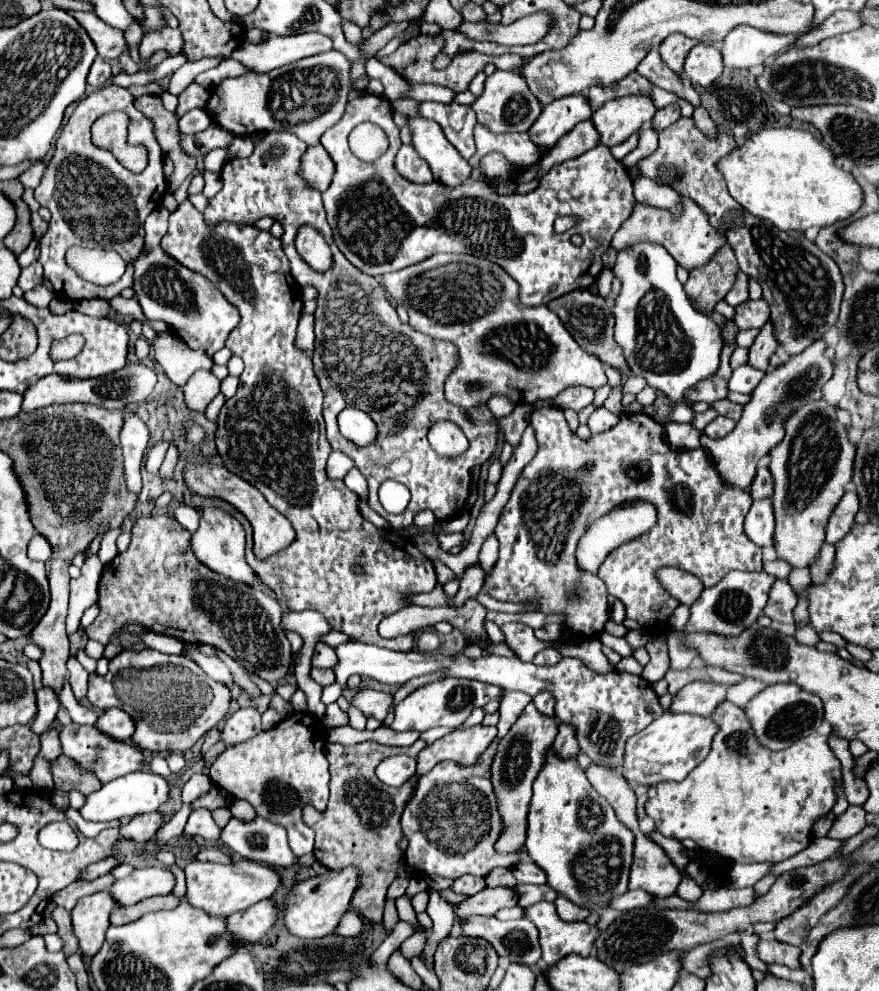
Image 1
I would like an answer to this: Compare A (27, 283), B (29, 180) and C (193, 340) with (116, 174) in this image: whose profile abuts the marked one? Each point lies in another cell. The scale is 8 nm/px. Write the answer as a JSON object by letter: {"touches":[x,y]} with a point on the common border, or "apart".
{"A":{"touches":[42,267]},"B":{"touches":[41,177]},"C":{"touches":[144,224]}}

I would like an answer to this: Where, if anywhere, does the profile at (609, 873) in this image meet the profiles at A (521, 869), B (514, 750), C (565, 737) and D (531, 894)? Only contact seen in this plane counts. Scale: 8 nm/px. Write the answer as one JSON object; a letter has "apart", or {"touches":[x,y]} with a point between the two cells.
{"A":{"touches":[539,867]},"B":{"touches":[531,797]},"C":{"touches":[560,755]},"D":{"touches":[553,888]}}

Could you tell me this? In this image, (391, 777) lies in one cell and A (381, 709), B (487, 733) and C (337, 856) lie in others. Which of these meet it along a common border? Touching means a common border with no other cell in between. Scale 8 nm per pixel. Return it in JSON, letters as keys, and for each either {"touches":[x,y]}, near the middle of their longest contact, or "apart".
{"A":"apart","B":{"touches":[416,764]},"C":{"touches":[379,778]}}

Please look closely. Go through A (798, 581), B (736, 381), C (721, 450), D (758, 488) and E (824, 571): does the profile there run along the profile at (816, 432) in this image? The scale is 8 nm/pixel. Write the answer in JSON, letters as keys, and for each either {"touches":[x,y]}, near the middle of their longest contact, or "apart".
{"A":{"touches":[801,568]},"B":"apart","C":{"touches":[788,420]},"D":{"touches":[771,475]},"E":{"touches":[818,555]}}

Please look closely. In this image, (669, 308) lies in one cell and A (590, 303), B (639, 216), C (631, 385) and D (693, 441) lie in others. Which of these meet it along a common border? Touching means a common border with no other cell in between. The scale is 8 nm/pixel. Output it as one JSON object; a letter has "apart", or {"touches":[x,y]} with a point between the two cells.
{"A":{"touches":[617,341]},"B":{"touches":[655,243]},"C":{"touches":[641,377]},"D":{"touches":[678,423]}}

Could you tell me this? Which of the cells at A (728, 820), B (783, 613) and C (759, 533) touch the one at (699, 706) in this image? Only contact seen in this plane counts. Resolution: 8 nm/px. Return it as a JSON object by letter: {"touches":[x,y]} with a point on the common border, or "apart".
{"A":{"touches":[716,707]},"B":"apart","C":"apart"}

